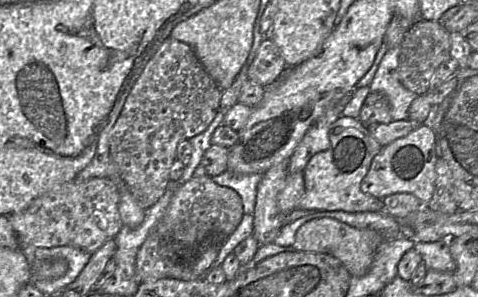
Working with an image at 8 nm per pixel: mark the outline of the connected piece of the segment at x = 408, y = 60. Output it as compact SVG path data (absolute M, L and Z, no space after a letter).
M418 19L410 25L401 41L397 78L406 89L423 95L428 91L436 69L450 57L450 33L443 24Z

